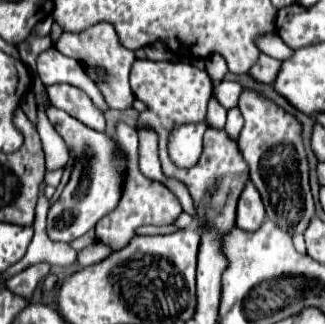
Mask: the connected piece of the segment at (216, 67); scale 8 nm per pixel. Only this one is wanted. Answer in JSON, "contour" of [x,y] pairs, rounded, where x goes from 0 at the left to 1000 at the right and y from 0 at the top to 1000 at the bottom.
{"contour":[[[658,164],[658,170],[646,170],[640,182],[646,182],[646,188],[634,188],[634,219],[640,219],[646,244],[665,244],[665,250],[689,244],[689,231],[695,231],[695,219],[702,219],[689,176],[671,170],[671,164]]]}

